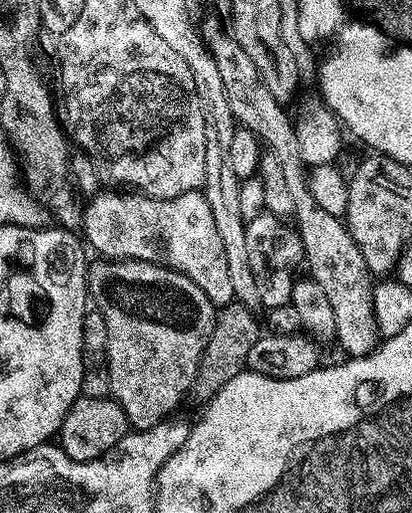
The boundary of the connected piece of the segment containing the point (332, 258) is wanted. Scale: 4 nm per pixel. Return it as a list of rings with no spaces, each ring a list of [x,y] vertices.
[[[208,18],[201,21],[201,36],[204,45],[211,52],[211,56],[218,64],[218,70],[221,73],[221,79],[226,91],[226,98],[229,99],[231,113],[234,114],[237,123],[246,129],[249,129],[257,136],[261,143],[269,150],[269,153],[276,161],[281,163],[282,174],[285,175],[286,187],[289,189],[290,198],[294,203],[294,227],[300,233],[300,241],[304,243],[303,263],[308,264],[310,278],[319,286],[322,286],[323,293],[327,295],[327,300],[331,303],[331,309],[334,310],[335,325],[337,327],[335,334],[335,343],[340,343],[348,351],[349,357],[368,356],[378,346],[381,339],[380,331],[376,328],[376,311],[374,310],[374,277],[370,269],[366,266],[366,261],[362,259],[362,250],[354,242],[354,238],[348,233],[348,225],[341,217],[322,210],[318,202],[314,202],[314,194],[310,192],[307,176],[307,167],[300,156],[300,147],[298,145],[297,132],[293,117],[289,117],[288,110],[276,98],[271,97],[270,90],[267,90],[266,84],[262,82],[258,70],[254,67],[246,50],[233,38],[231,31],[221,32],[220,22],[216,18]]]

